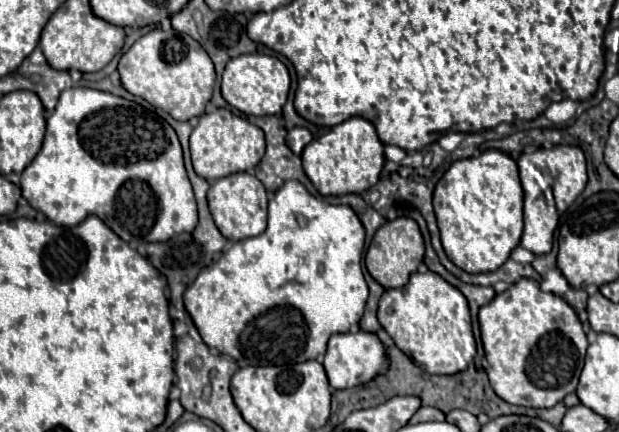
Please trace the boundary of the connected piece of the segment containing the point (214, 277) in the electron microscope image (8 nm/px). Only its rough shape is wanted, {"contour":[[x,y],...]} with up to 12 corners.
{"contour":[[299,180],[185,290],[239,366],[325,354],[363,316],[365,228]]}

